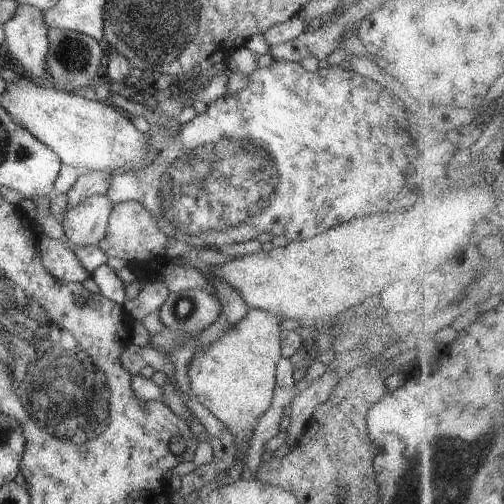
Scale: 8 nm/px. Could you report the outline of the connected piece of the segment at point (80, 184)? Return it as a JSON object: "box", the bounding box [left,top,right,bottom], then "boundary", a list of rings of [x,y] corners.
{"box":[67,170,116,209],"boundary":[[[91,170],[80,174],[74,186],[67,190],[67,209],[73,209],[84,198],[92,195],[106,195],[116,172],[108,170]]]}

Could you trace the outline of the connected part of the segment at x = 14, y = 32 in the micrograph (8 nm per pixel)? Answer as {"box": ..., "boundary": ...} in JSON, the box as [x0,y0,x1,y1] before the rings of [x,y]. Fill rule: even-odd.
{"box":[3,3,49,85],"boundary":[[[18,3],[15,13],[6,22],[3,22],[5,43],[11,56],[22,64],[29,76],[28,79],[39,85],[49,84],[46,79],[46,76],[49,75],[46,70],[46,57],[49,47],[47,27],[43,11],[24,3]]]}

